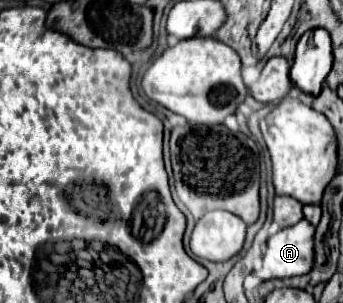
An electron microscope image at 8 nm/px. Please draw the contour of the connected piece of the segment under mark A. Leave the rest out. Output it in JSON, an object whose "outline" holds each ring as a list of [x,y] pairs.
{"outline":[[[301,220],[291,228],[283,228],[269,238],[263,256],[263,268],[253,272],[259,280],[303,276],[313,268],[313,234],[315,228]]]}

